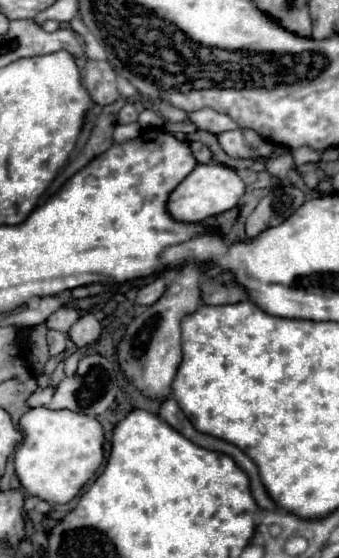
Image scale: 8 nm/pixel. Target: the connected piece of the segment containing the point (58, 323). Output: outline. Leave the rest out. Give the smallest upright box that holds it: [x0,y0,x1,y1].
[46,306,80,332]

